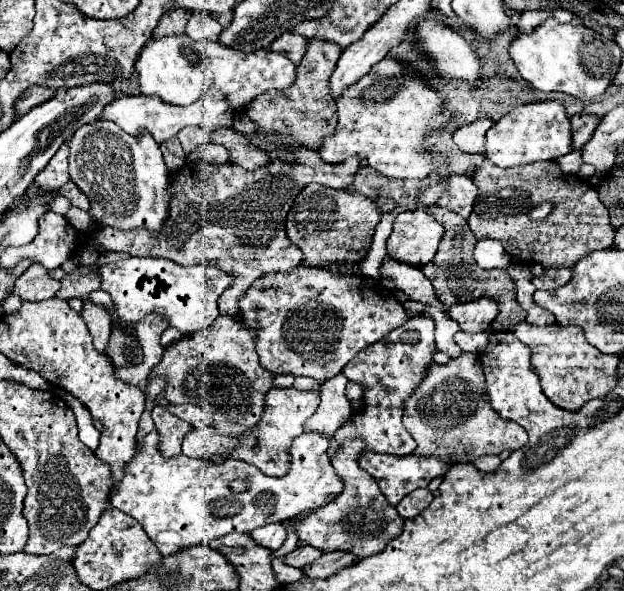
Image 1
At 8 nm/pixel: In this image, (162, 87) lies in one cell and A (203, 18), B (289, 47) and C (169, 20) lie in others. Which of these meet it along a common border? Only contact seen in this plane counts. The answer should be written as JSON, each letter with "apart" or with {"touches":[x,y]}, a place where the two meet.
{"A":{"touches":[199,40]},"B":{"touches":[283,54]},"C":{"touches":[167,34]}}

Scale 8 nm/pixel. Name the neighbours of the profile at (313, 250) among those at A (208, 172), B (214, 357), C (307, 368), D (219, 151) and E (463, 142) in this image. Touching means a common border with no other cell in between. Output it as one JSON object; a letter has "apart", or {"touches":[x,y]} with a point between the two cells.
{"A":{"touches":[292,204]},"B":"apart","C":{"touches":[314,266]},"D":"apart","E":"apart"}

